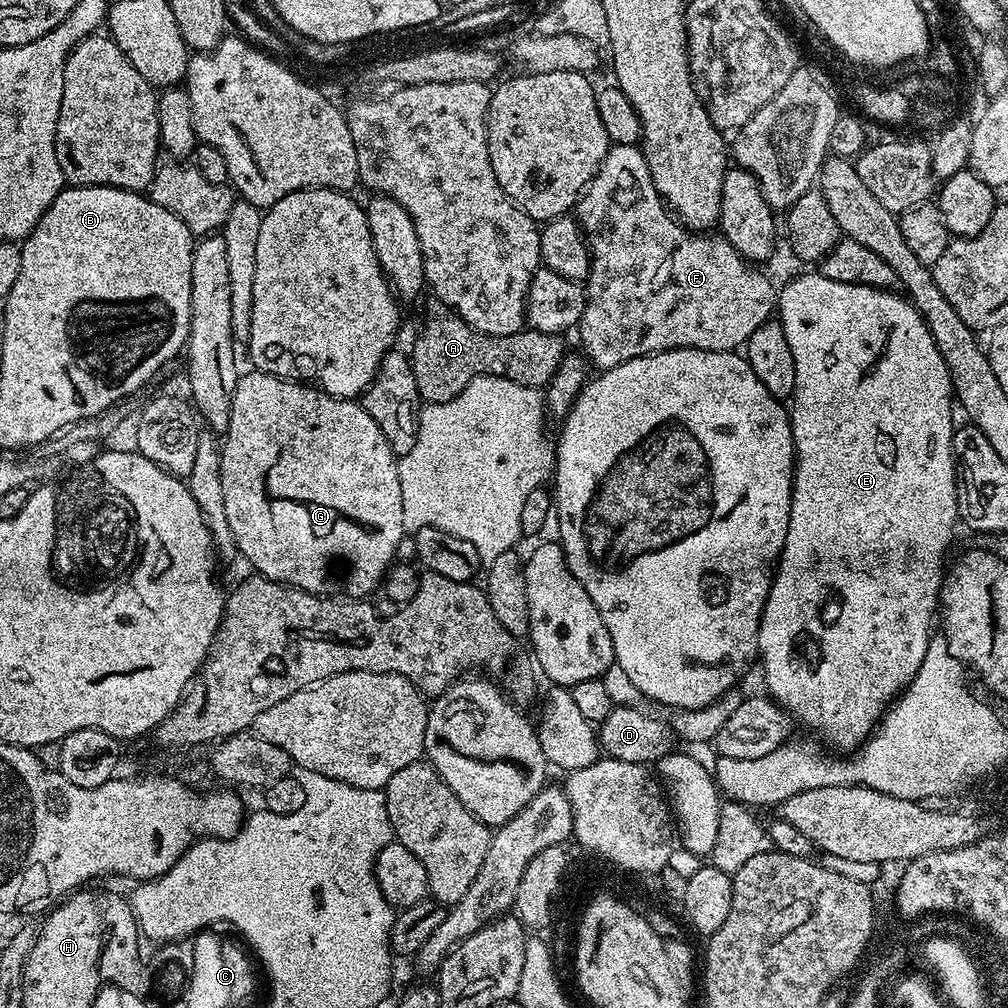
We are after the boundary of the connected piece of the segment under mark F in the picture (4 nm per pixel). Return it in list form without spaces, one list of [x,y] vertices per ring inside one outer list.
[[[612,144],[609,147],[606,158],[600,164],[600,169],[596,172],[595,178],[589,182],[582,198],[576,202],[574,219],[580,225],[580,230],[584,233],[592,254],[592,265],[586,281],[584,313],[578,325],[578,333],[580,332],[580,344],[584,347],[582,355],[593,369],[613,368],[622,362],[630,362],[639,356],[653,356],[655,352],[669,352],[672,348],[701,348],[707,352],[730,352],[739,349],[741,345],[747,342],[755,328],[769,323],[771,316],[768,315],[771,312],[773,315],[774,309],[777,307],[777,285],[772,285],[756,269],[759,267],[742,259],[734,250],[734,246],[730,246],[730,242],[725,240],[723,236],[719,234],[693,234],[676,219],[668,205],[664,203],[663,198],[658,194],[658,190],[650,178],[650,170],[646,166],[643,151],[635,144],[630,146]]]

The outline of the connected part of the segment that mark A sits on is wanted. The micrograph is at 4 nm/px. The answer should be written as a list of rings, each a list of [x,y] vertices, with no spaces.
[[[429,298],[424,304],[424,317],[420,320],[420,333],[410,347],[410,359],[414,370],[414,382],[418,382],[418,394],[424,404],[441,404],[450,402],[474,378],[479,376],[497,376],[510,382],[518,382],[518,386],[543,389],[554,378],[562,358],[566,354],[563,335],[554,332],[533,332],[521,330],[505,336],[491,336],[485,332],[474,330],[454,310],[450,310],[438,299]]]

